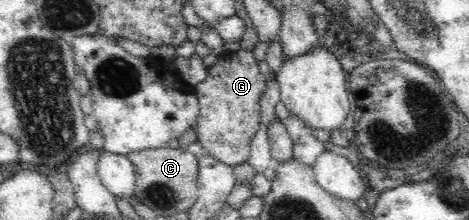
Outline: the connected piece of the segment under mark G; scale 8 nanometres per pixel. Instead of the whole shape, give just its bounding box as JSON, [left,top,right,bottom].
[194,49,267,168]

